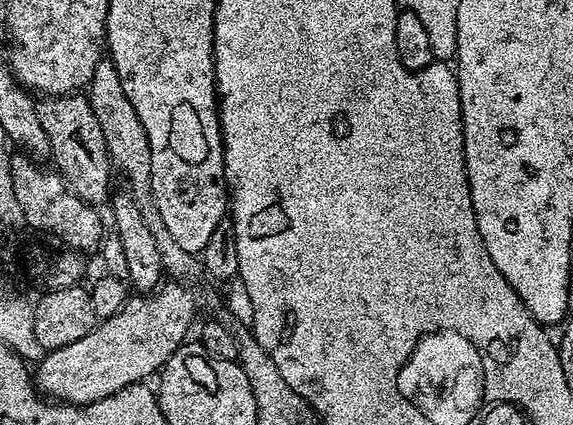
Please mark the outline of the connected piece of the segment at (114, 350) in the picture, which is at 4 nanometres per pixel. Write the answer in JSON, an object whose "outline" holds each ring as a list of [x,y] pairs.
{"outline":[[[181,282],[162,283],[157,291],[149,294],[130,295],[129,301],[111,318],[100,321],[95,327],[67,346],[46,351],[45,357],[35,368],[35,383],[42,397],[63,404],[90,404],[99,402],[99,398],[114,396],[132,384],[148,381],[148,376],[156,377],[165,363],[175,354],[175,350],[186,343],[189,327],[197,316],[197,300],[184,288]]]}

